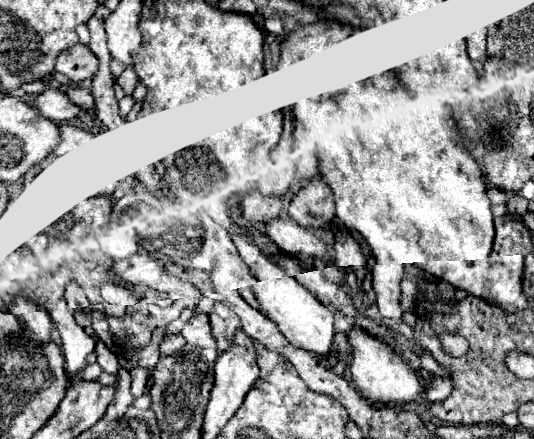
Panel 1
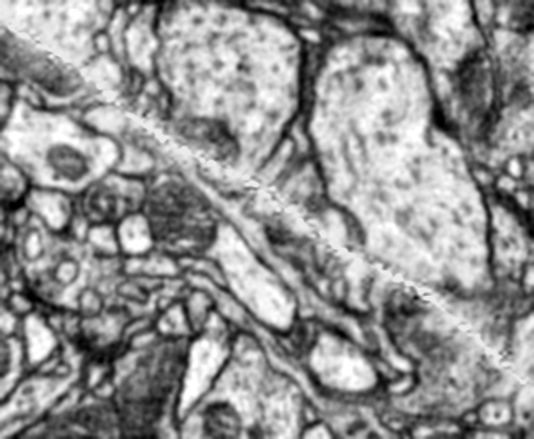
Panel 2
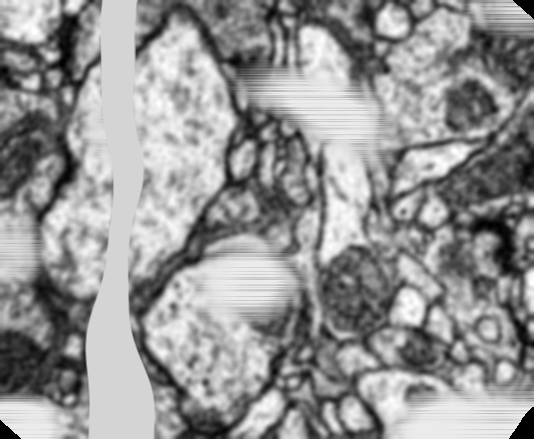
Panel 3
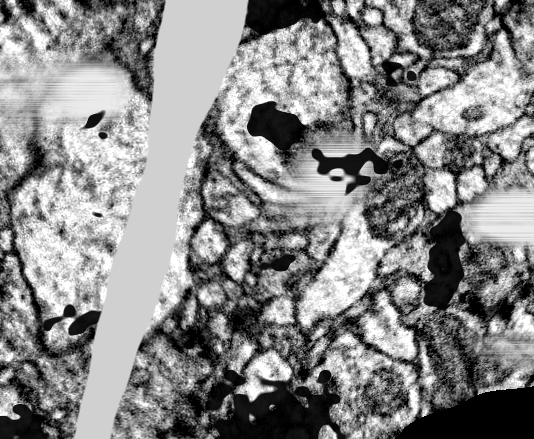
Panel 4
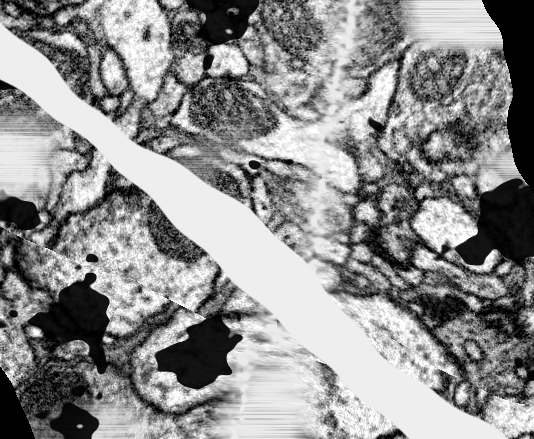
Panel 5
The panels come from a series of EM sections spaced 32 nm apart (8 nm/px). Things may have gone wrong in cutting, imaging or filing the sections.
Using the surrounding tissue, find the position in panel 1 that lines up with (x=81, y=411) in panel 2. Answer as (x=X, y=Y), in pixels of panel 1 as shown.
(x=127, y=422)

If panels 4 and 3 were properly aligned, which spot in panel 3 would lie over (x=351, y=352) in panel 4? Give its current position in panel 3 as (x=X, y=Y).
(x=403, y=131)

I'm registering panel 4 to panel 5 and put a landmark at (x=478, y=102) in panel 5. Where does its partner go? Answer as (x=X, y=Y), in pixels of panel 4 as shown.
(x=350, y=430)

